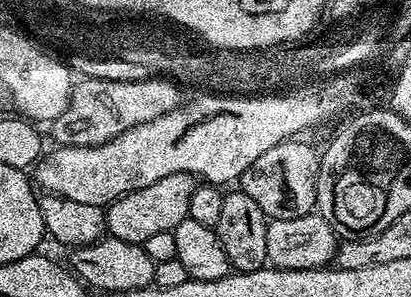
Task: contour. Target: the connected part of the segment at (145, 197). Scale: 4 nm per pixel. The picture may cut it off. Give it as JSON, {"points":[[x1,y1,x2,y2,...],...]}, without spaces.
{"points":[[177,172,173,176,165,176,165,180,157,180,157,184,149,184,149,188,137,188,129,192,106,207,106,233,117,240,142,244,156,232,175,230,177,224,188,217,189,196,193,196,196,185,195,175]]}

